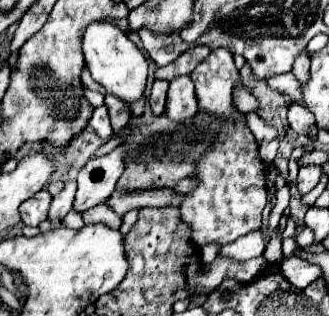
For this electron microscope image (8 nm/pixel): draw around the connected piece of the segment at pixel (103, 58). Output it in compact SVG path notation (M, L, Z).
M105 21L91 23L83 33L83 53L85 53L85 65L89 67L93 79L99 85L103 85L105 93L121 97L129 105L143 97L147 81L147 61L143 53L137 49L137 45L129 41L127 35L115 23L105 23Z

